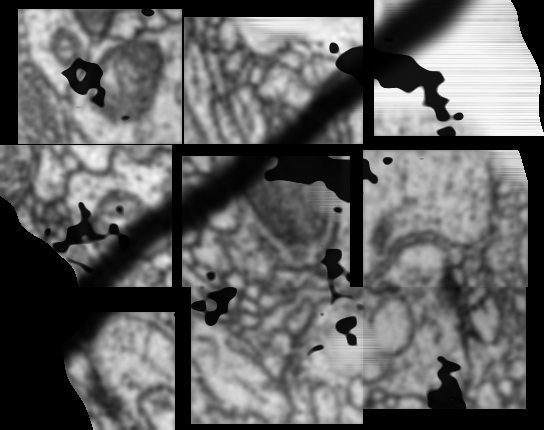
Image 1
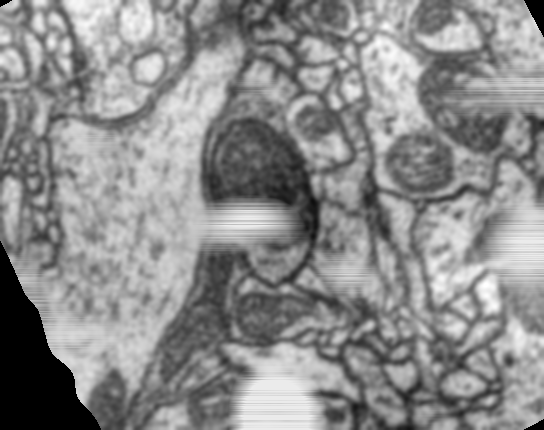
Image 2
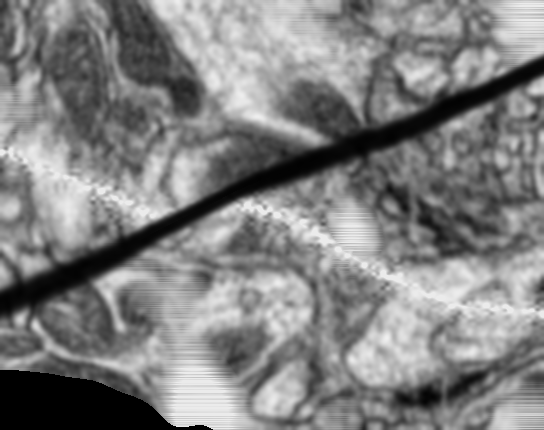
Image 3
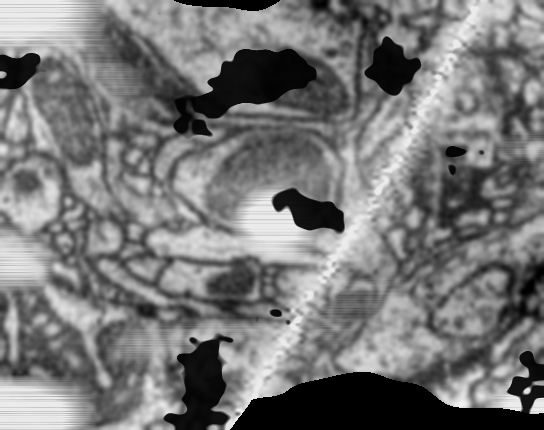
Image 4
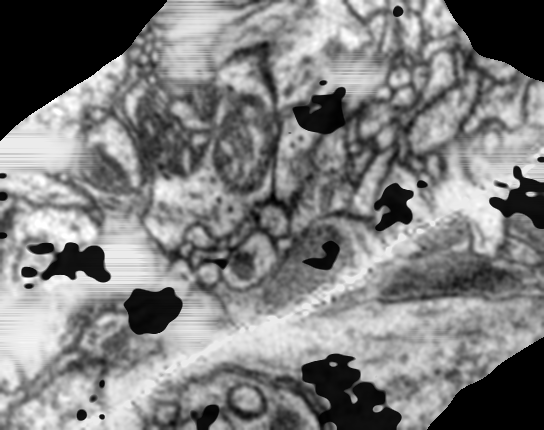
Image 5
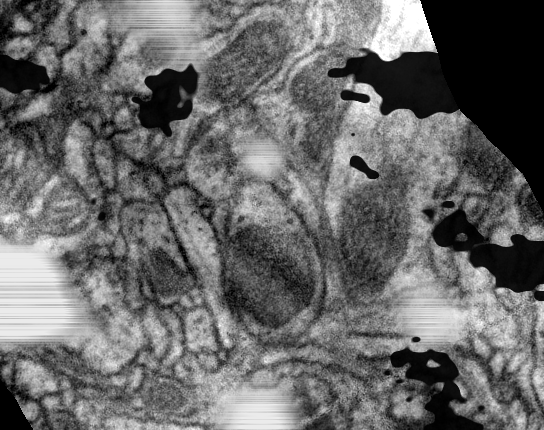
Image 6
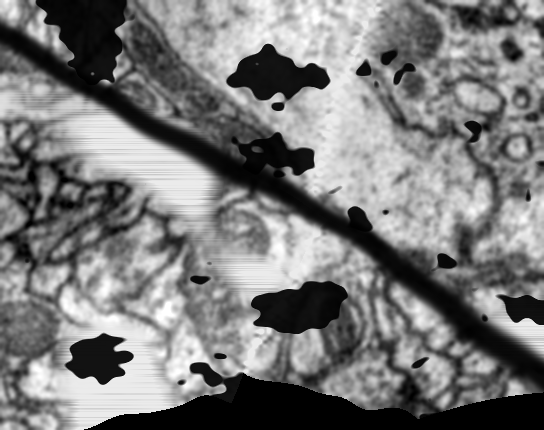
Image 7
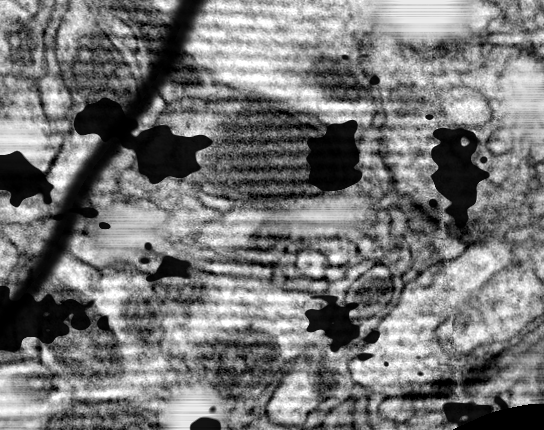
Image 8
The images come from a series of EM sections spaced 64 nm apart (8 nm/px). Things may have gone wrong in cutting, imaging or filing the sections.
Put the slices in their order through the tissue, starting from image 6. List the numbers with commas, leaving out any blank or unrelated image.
6, 4, 3, 8, 1, 2, 5, 7

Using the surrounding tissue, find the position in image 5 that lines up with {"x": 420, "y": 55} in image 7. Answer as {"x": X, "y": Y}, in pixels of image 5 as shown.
{"x": 265, "y": 424}

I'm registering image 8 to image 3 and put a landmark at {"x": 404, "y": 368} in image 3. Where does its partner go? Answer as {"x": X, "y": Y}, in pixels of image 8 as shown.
{"x": 412, "y": 365}

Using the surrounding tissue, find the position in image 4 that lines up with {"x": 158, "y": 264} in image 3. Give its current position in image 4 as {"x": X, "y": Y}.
{"x": 141, "y": 299}

